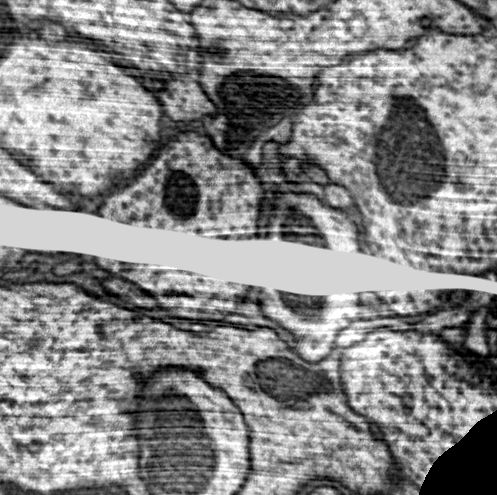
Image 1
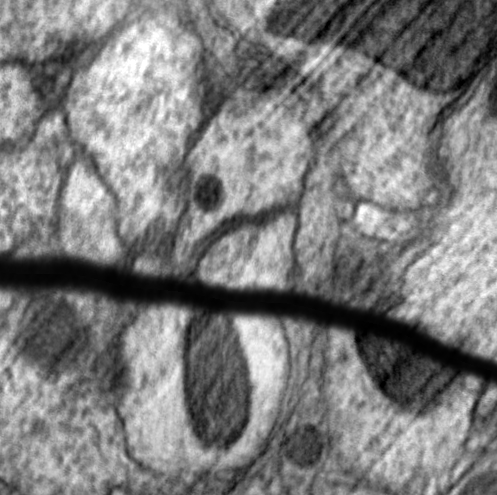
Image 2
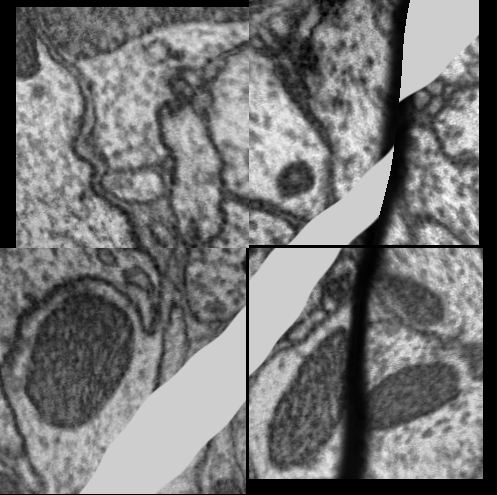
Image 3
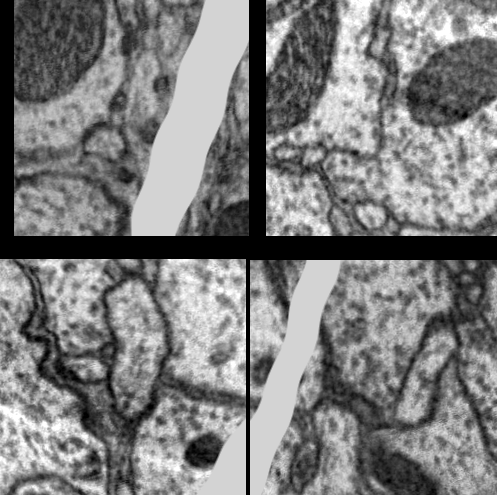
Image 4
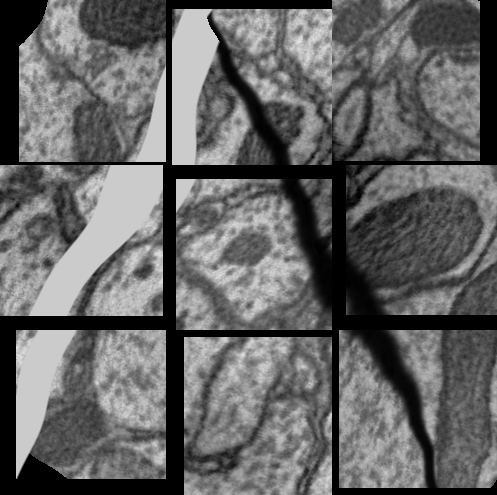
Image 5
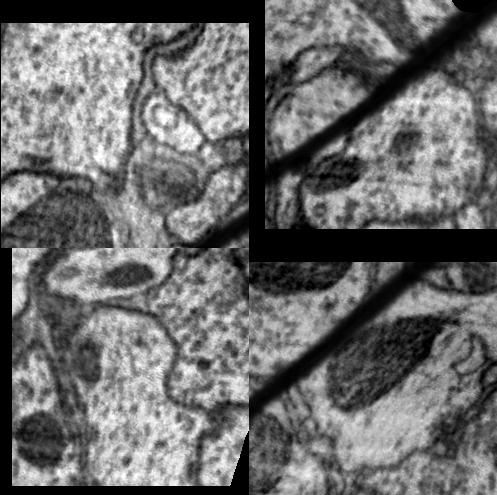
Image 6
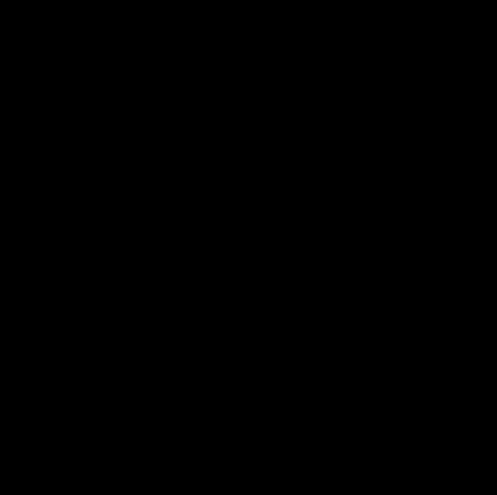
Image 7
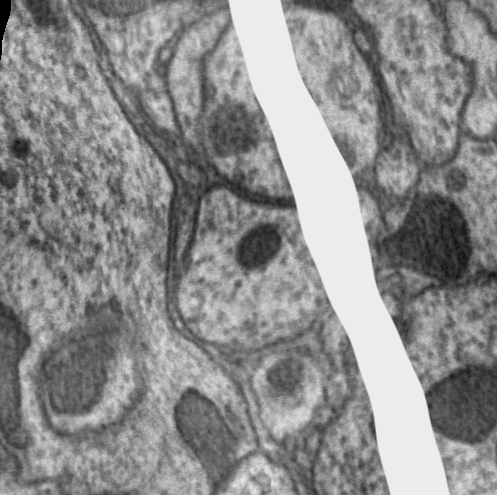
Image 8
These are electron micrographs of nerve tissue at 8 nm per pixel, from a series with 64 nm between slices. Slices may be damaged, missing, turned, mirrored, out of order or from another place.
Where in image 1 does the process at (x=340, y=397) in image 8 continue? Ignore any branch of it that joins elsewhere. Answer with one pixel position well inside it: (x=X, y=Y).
(x=338, y=196)

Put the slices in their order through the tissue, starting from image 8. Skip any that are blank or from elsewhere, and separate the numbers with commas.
8, 1, 5, 4, 3, 2, 6

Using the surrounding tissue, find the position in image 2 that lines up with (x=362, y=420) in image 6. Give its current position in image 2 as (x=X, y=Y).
(x=183, y=445)

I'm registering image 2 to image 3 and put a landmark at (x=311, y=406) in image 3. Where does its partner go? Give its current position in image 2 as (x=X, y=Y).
(x=212, y=368)

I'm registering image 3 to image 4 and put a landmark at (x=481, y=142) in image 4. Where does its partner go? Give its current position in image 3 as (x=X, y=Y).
(x=414, y=450)

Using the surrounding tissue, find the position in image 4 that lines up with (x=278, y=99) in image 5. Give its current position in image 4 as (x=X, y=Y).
(x=293, y=126)

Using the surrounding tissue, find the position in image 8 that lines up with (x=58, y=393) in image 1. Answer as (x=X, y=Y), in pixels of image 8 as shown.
(x=81, y=232)

